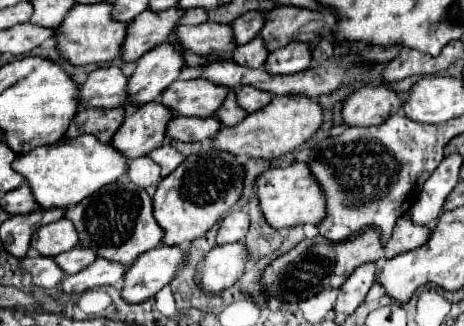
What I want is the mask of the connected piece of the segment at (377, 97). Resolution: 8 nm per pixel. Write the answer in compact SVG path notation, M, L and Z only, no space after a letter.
M362 86L344 100L342 116L348 126L374 126L400 112L402 102L388 86Z

